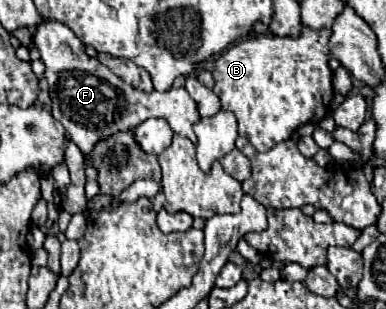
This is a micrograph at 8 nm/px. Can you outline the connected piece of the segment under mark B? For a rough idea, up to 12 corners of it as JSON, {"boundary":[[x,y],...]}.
{"boundary":[[331,28],[261,34],[213,64],[259,150],[333,102]]}

